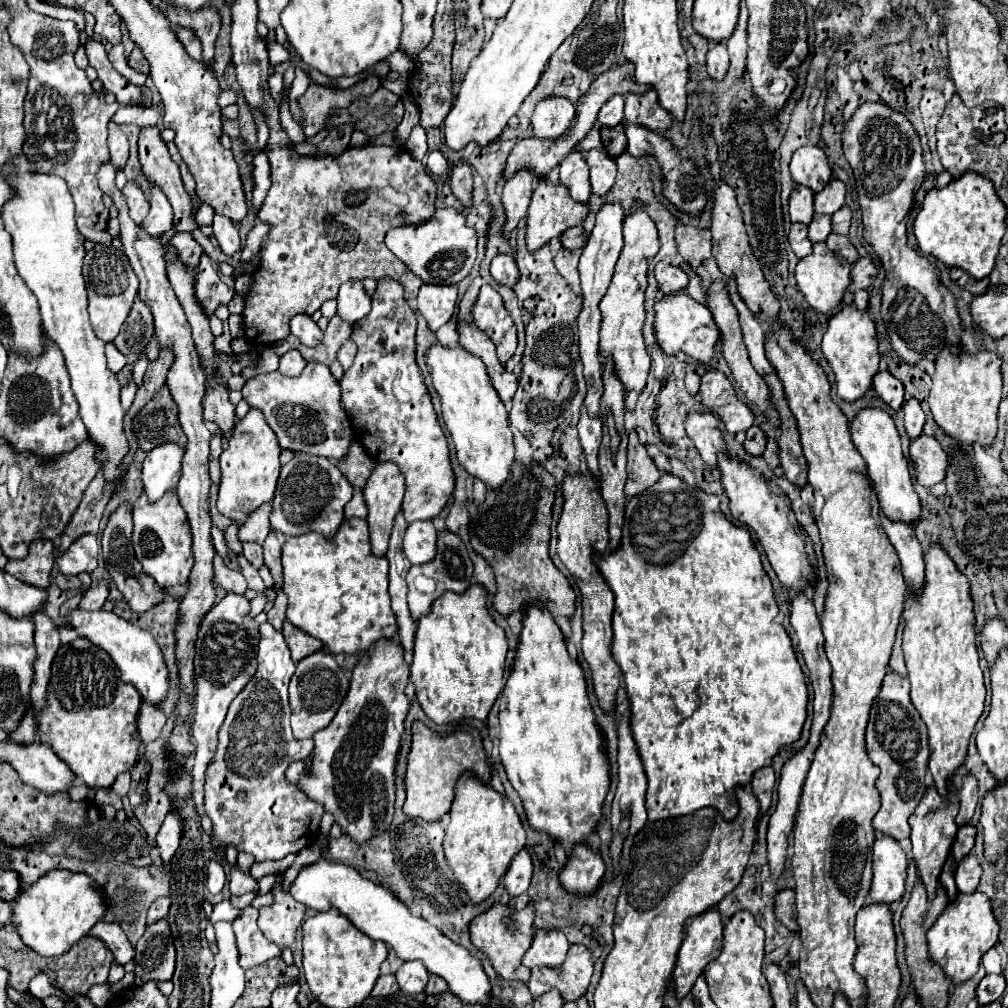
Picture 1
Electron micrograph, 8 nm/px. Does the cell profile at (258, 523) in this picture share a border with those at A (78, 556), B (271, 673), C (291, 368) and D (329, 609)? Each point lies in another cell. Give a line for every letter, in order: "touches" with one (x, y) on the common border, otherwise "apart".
A: apart
B: apart
C: apart
D: apart

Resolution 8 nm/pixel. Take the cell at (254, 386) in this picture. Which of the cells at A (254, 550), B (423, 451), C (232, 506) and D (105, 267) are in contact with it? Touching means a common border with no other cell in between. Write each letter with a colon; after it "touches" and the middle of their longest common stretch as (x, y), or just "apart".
A: apart
B: touches (345, 411)
C: touches (269, 426)
D: apart

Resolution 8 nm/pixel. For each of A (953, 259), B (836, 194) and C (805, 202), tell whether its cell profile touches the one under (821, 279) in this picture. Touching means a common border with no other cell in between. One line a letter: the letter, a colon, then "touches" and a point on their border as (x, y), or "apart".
A: apart
B: apart
C: apart

